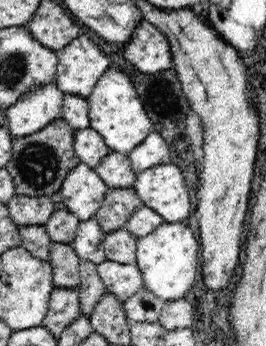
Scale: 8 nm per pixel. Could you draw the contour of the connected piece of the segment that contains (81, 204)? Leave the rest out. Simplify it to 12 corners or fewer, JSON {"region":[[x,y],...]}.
{"region":[[79,162],[58,198],[79,221],[95,217],[107,188]]}

